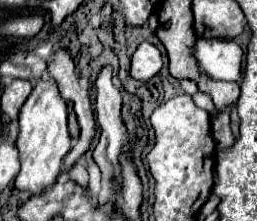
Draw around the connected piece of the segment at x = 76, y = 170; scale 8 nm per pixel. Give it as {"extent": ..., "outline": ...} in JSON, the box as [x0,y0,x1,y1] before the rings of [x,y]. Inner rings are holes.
{"extent":[68,163,88,187],"outline":[[[82,163],[74,165],[68,175],[70,175],[70,179],[76,181],[80,187],[88,187],[88,171],[86,171],[86,167],[84,167]]]}

